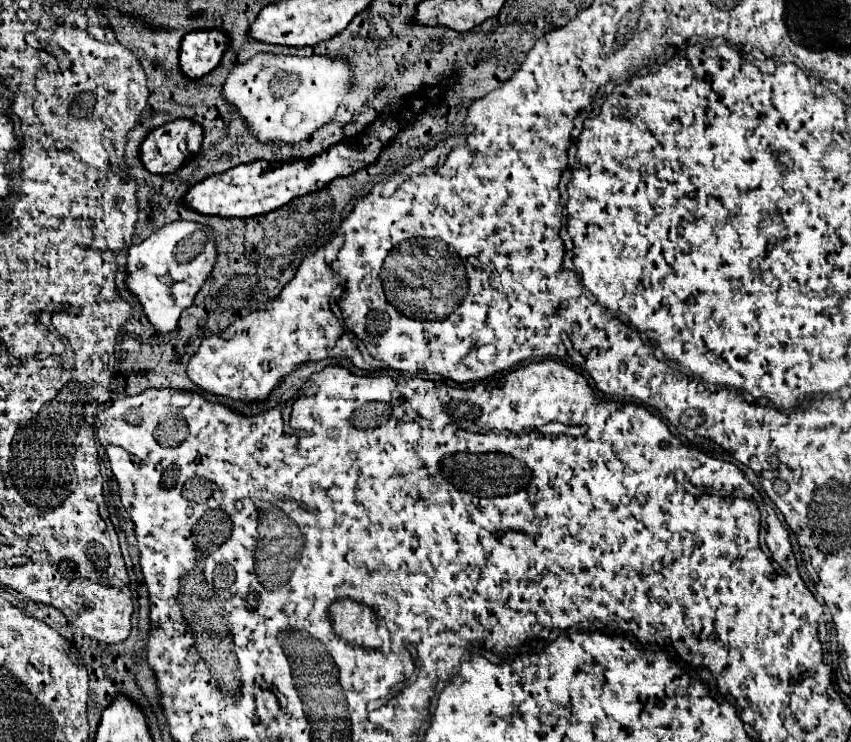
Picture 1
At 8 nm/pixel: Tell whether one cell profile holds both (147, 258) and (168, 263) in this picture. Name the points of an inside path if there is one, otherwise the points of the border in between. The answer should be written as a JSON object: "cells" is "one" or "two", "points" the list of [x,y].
{"cells":"one","points":[[158,258]]}

